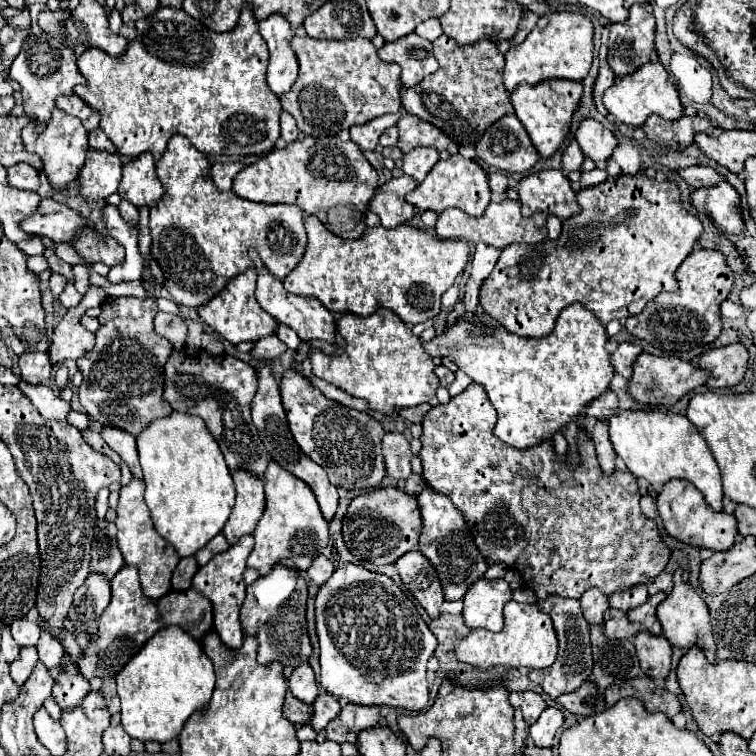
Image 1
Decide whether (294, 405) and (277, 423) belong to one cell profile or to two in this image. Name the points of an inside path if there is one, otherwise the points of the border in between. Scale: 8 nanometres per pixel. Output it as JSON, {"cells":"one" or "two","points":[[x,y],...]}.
{"cells":"two","points":[[279,386],[282,404],[287,414],[287,421],[289,422],[289,429],[297,445],[307,457],[310,457],[315,463],[325,468],[331,482]]}

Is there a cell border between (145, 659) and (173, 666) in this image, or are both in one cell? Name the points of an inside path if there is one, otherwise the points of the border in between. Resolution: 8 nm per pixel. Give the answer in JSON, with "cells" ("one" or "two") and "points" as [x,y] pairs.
{"cells":"one","points":[[159,659]]}

